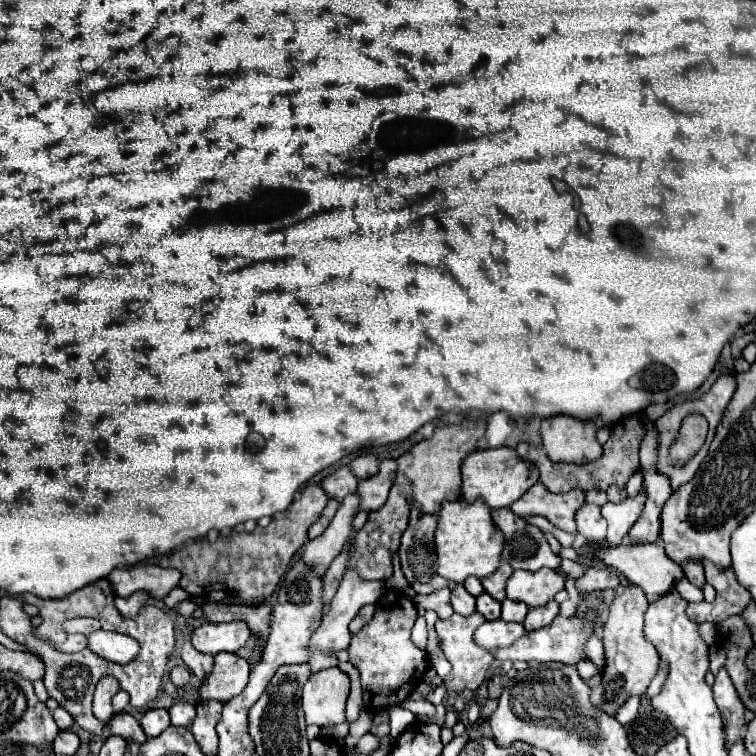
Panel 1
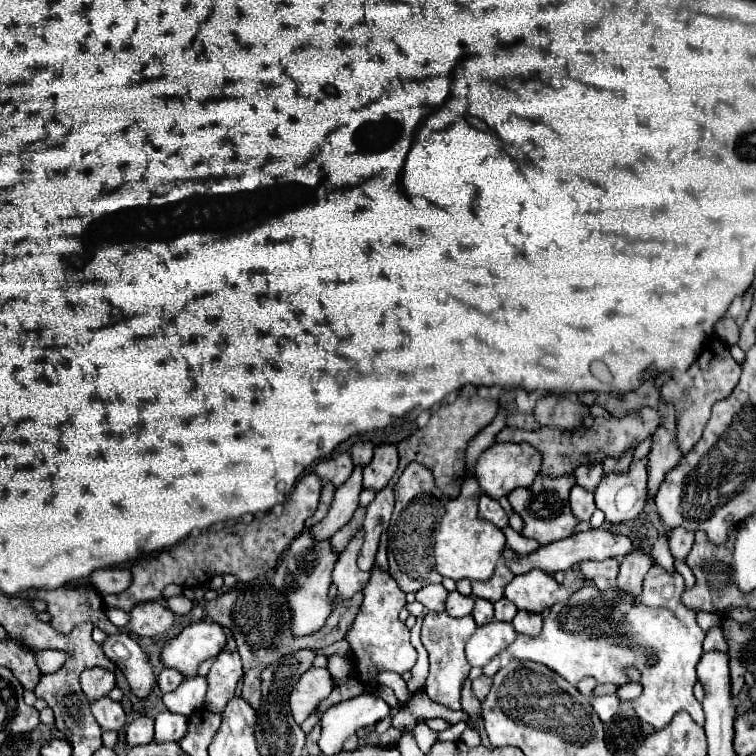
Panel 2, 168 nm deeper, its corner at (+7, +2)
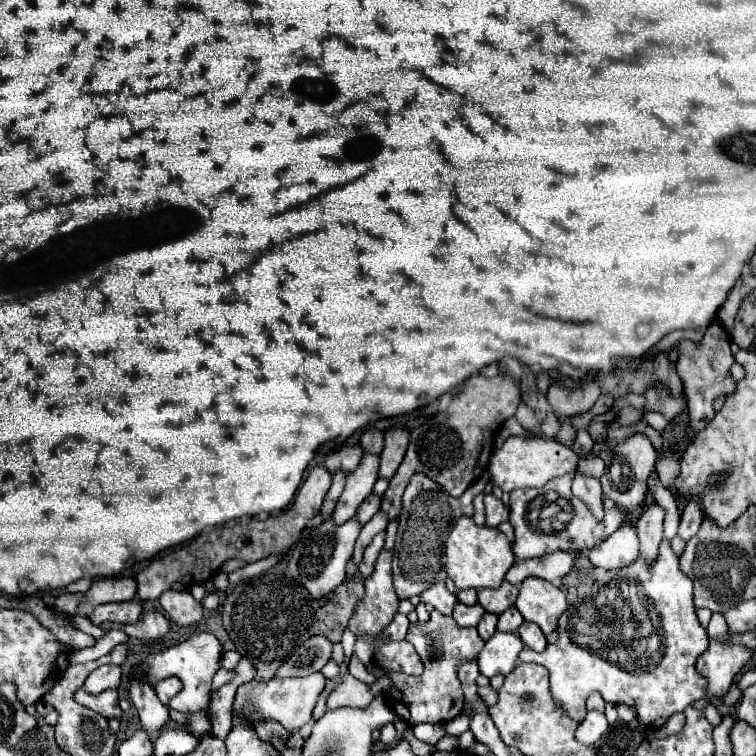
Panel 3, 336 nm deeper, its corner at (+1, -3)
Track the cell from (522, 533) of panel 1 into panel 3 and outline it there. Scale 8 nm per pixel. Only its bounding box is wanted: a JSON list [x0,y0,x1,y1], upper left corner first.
[485,494,509,526]

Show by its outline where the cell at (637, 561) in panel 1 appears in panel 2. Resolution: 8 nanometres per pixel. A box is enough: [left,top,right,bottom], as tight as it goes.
[507,529,635,575]

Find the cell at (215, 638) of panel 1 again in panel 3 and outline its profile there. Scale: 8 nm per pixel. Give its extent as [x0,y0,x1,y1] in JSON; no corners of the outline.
[131,632,223,714]

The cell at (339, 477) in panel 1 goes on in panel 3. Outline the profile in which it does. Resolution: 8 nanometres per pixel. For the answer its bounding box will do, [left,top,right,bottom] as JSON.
[325,444,363,472]

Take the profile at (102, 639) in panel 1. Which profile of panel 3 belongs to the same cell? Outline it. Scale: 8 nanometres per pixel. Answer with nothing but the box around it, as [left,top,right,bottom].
[129,680,169,740]

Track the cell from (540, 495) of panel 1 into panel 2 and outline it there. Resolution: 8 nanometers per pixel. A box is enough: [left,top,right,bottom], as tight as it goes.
[507,475,577,545]

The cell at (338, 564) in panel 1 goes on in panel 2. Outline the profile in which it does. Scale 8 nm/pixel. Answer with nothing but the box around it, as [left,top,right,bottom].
[331,507,365,555]

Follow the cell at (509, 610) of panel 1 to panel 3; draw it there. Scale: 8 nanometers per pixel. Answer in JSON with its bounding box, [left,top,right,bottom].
[497,606,523,632]

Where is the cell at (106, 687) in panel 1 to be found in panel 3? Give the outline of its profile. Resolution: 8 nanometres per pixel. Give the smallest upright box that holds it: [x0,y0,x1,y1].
[85,664,121,694]

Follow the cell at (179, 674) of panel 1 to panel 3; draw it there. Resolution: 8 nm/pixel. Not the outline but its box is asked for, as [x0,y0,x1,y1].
[155,678,181,706]

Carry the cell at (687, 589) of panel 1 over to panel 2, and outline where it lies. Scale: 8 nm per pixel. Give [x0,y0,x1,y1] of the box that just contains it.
[651,537,675,573]

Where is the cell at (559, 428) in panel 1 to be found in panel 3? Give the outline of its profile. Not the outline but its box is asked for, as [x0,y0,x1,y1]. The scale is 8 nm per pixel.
[547,382,601,416]

